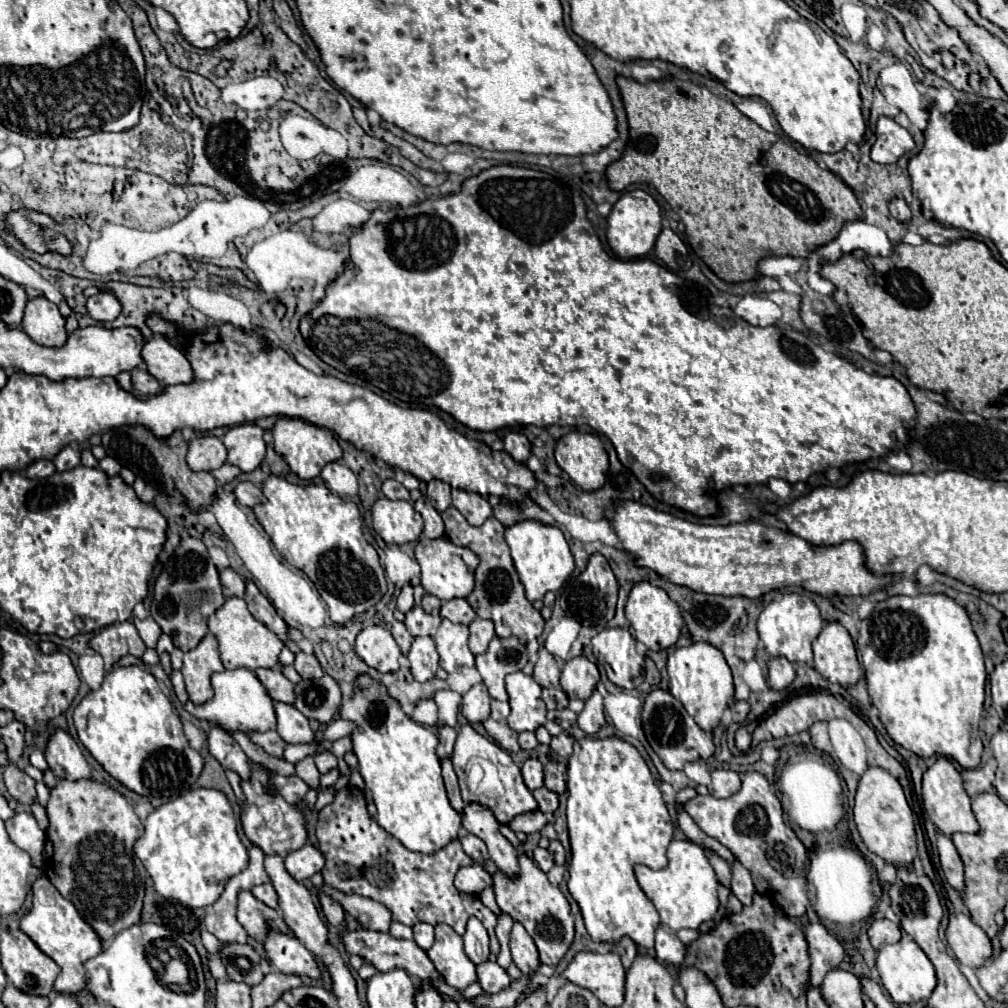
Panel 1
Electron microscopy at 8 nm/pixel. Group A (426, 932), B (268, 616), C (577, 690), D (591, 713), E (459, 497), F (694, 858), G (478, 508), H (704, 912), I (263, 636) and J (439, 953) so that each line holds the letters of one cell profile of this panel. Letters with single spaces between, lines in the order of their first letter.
A
B
C
D
E G
F H
I
J

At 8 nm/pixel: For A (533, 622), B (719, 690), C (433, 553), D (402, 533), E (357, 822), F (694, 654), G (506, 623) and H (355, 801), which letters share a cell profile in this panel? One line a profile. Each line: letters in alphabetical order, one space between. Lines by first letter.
A G
B F
C
D
E H

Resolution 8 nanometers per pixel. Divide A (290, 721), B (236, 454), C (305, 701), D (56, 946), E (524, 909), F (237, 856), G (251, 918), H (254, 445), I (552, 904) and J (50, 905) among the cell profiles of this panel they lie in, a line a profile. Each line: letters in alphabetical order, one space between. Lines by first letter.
A
B H
C
D J
E I
F
G

